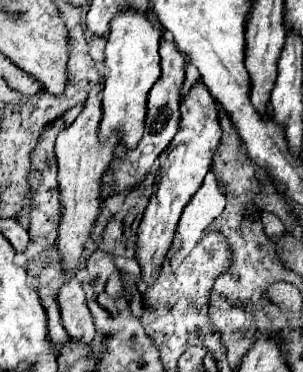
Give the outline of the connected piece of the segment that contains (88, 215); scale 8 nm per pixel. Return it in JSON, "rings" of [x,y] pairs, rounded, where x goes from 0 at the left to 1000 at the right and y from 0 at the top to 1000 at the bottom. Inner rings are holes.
{"rings":[[[323,220],[277,280],[277,296],[264,301],[257,323],[231,333],[211,355],[198,355],[185,376],[185,425],[191,425],[191,495],[198,495],[198,538],[211,548],[211,581],[205,602],[191,613],[191,672],[211,694],[211,710],[231,731],[244,731],[244,710],[257,710],[277,661],[297,645],[297,618],[330,575],[330,538],[317,532],[330,522],[330,473],[350,462],[376,398],[383,398],[383,366],[363,366],[363,376],[330,382],[330,323],[337,323],[337,269],[330,269],[337,220]]]}

